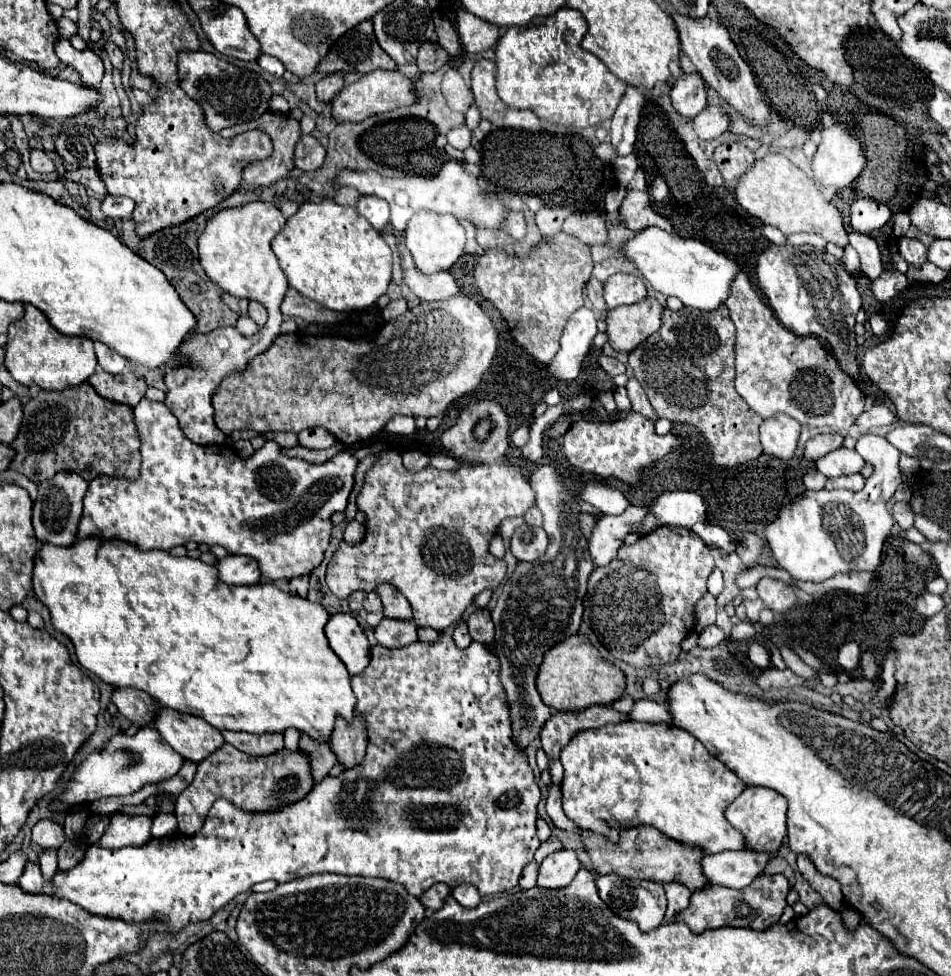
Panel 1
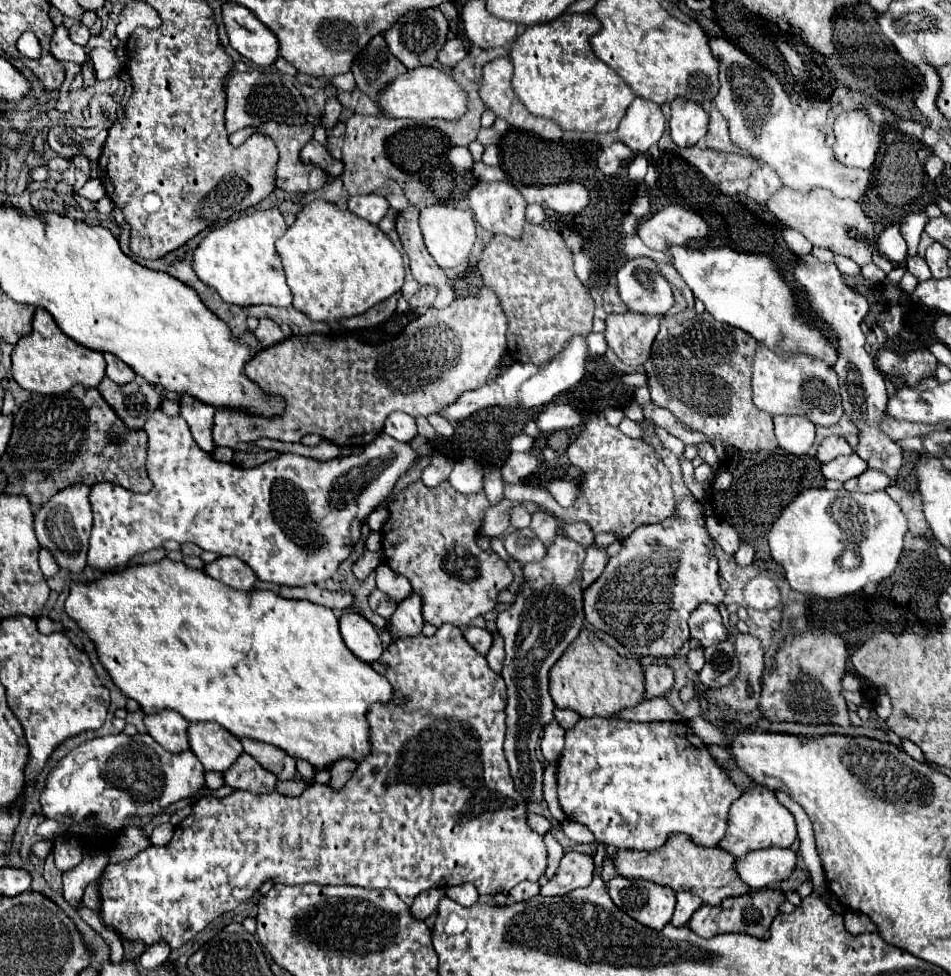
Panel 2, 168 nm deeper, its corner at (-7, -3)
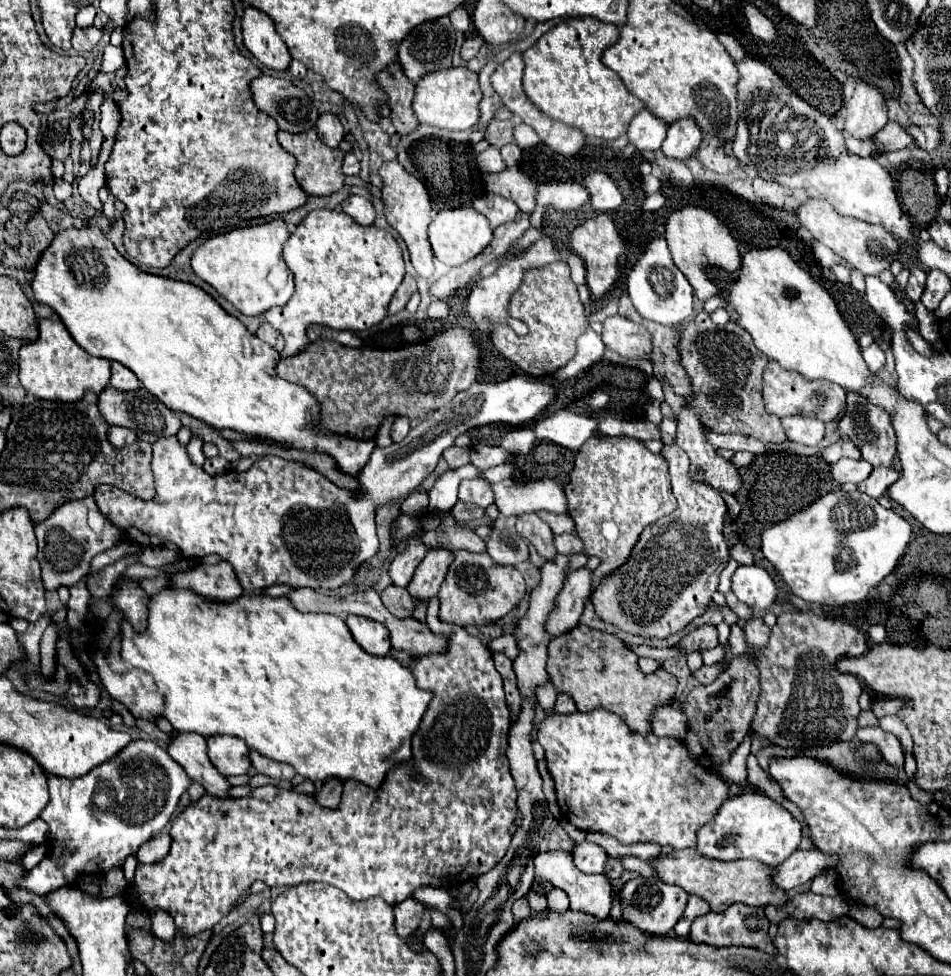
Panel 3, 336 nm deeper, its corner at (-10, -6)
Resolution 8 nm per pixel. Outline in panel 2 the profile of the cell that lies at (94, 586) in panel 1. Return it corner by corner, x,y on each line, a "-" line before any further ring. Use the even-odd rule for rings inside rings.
161,559
157,563
149,565
129,565
123,569
123,573
107,573
95,581
83,583
83,581
71,581
69,583
69,597
65,601
67,615
81,627
81,631
93,641
97,659
109,673
115,687
129,699
135,699
143,711
155,713
161,707
169,707
179,711
187,721
215,721
223,725
227,731
231,731
235,737
249,737
255,741
271,743
287,751
291,757
301,757
309,761
311,765
323,769
329,767
333,761
341,757
349,757
355,761
362,760
370,753
367,747
367,721
365,713
375,701
391,701
391,685
379,677
371,665
359,661
345,645
337,629
337,617
331,609
315,605
311,601
295,601
285,599
281,595
275,595
273,591
235,591
227,585
211,579
199,569
187,567
183,561
171,561

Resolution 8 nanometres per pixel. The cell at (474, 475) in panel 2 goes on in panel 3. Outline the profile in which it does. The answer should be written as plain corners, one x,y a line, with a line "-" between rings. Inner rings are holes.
508,478
492,484
492,490
496,494
496,506
504,516
518,516
538,510
554,514
566,512
566,494
552,478
524,484

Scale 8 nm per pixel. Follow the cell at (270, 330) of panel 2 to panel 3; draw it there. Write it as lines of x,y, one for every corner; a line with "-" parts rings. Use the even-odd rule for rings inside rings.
264,322
264,324
258,328
256,336
258,336
260,340
264,340
266,344
270,344
272,348
276,348
278,352
284,348
284,340
282,340
282,336
280,336
268,322

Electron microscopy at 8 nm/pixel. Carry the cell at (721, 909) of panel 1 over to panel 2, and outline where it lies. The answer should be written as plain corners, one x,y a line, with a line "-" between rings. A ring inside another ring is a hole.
759,889
759,891
749,891
741,897
727,897
719,907
713,905
701,905
691,921
689,927
695,931
699,937
713,937
719,933
747,933
759,939
765,939
769,935
769,925
779,913
779,905
785,901
785,893
781,889

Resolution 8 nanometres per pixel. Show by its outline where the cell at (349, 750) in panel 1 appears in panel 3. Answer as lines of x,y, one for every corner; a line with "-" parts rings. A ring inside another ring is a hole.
326,780
320,792
316,794
316,800
322,808
336,808
342,796
342,780

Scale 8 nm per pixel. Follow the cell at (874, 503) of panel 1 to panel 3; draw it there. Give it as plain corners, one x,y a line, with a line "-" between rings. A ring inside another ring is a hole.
838,490
764,530
762,552
796,596
810,604
844,606
862,602
868,590
896,568
908,548
910,536
910,524
894,510
882,508
874,498
858,490
852,494

